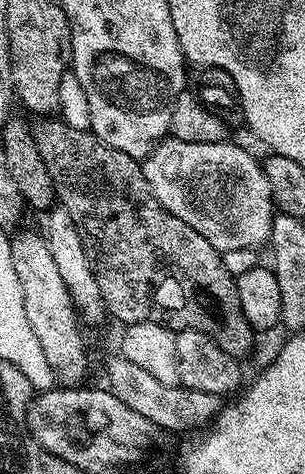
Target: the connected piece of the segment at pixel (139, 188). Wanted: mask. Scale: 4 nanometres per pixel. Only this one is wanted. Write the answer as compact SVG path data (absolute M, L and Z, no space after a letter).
M39 118L34 121L33 131L37 142L37 150L41 154L41 158L45 158L45 166L55 183L58 203L65 210L69 210L69 214L77 226L77 234L81 234L81 242L85 246L85 258L89 258L89 266L97 278L97 286L101 286L101 298L103 299L106 315L108 317L112 316L115 320L120 320L120 325L123 326L136 324L137 322L157 322L172 330L181 328L201 330L205 334L209 334L209 338L213 338L213 342L217 342L217 346L221 346L221 350L225 350L225 354L243 358L243 355L254 346L257 333L254 328L249 326L249 322L245 318L245 312L241 310L241 300L237 298L235 277L229 274L229 270L225 270L222 255L212 244L205 242L205 238L201 238L201 234L197 234L197 230L193 230L193 226L185 226L185 222L181 222L181 218L169 214L169 210L162 208L157 202L153 190L149 190L149 182L145 182L145 174L140 161L133 159L129 154L121 154L121 150L108 148L107 145L98 140L94 132L86 127L83 127L84 129L74 128L73 125L66 124L63 120L55 119L59 118Z

